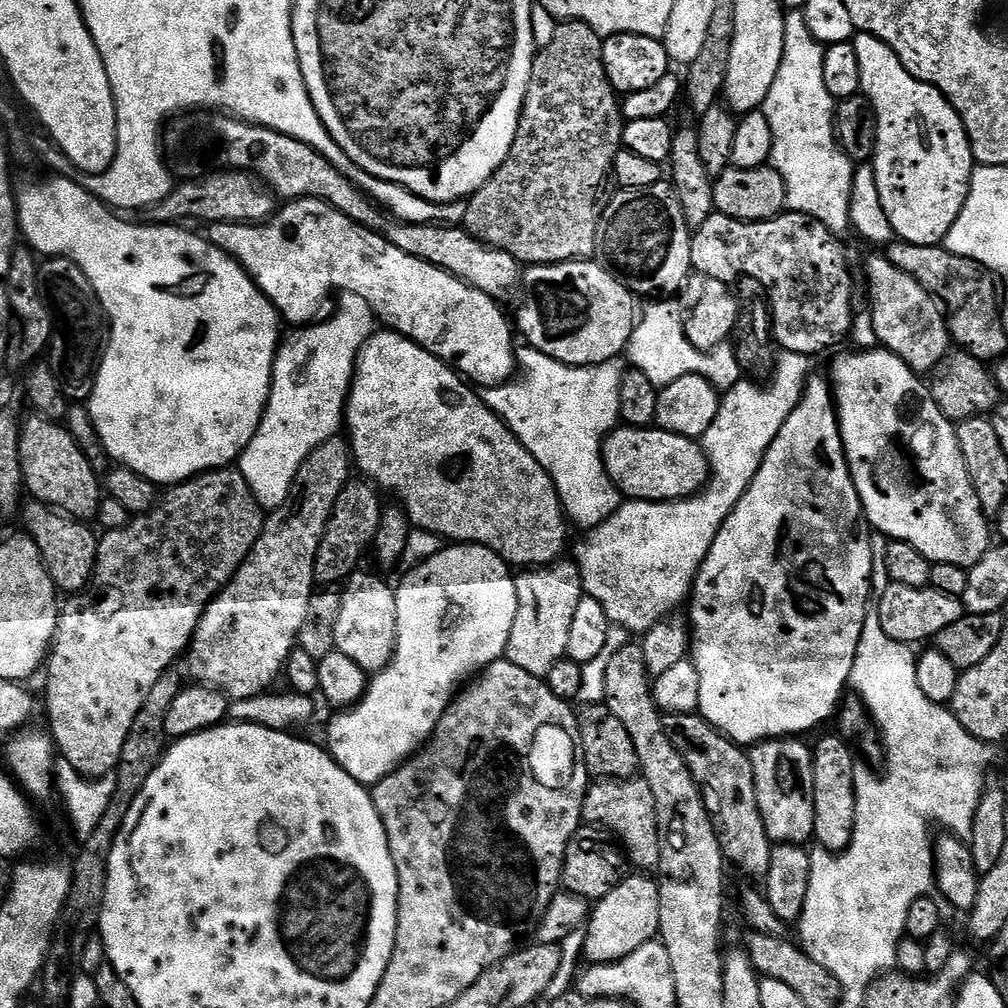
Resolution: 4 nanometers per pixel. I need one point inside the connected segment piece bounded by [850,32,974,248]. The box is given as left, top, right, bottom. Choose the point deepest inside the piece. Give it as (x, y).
(923, 161)

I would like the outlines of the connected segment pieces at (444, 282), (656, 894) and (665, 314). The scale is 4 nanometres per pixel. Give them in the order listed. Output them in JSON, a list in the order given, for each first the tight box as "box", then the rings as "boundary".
[{"box":[206,196,518,388],"boundary":[[[309,196],[287,201],[262,224],[209,224],[206,238],[226,255],[233,256],[252,275],[253,282],[264,291],[268,301],[287,323],[289,320],[295,326],[304,326],[315,321],[319,317],[316,315],[320,312],[320,296],[327,292],[353,292],[373,313],[376,311],[380,315],[384,323],[381,325],[400,333],[407,340],[413,340],[439,360],[450,362],[451,367],[473,385],[492,388],[496,384],[506,384],[517,371],[518,352],[515,347],[512,349],[514,328],[509,317],[508,320],[504,317],[497,301],[482,294],[482,290],[471,288],[465,280],[458,279],[454,274],[430,262],[422,262],[422,258],[414,258],[406,254],[406,250],[398,250],[398,246],[394,246],[379,232],[371,232],[361,224],[355,224],[346,218],[346,214],[334,210],[334,206],[326,202]]]},{"box":[584,875,660,965],"boundary":[[[625,875],[600,900],[595,901],[586,921],[584,936],[584,956],[589,965],[612,964],[616,960],[626,958],[626,954],[634,954],[638,946],[649,944],[657,939],[660,930],[660,885],[651,875]]]},{"box":[626,298,741,394],"boundary":[[[664,298],[649,304],[652,305],[645,312],[643,309],[642,315],[636,321],[636,328],[626,349],[626,357],[628,356],[629,360],[627,363],[646,374],[646,378],[654,382],[657,390],[665,388],[670,382],[678,382],[678,378],[701,376],[710,381],[717,392],[723,394],[741,380],[740,363],[731,343],[719,344],[708,352],[698,350],[690,342],[686,323],[684,324],[683,318],[680,317],[681,309],[671,299]]]}]

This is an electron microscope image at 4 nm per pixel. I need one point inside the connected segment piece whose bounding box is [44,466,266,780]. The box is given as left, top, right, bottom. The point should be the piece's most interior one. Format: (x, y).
(153, 578)

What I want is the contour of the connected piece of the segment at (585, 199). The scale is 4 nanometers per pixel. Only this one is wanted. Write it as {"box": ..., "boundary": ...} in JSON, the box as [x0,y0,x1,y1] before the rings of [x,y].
{"box":[463,20,626,265],"boundary":[[[565,20],[557,23],[554,38],[550,38],[550,46],[539,49],[535,60],[532,61],[532,73],[526,90],[524,109],[520,112],[518,134],[514,138],[514,146],[510,146],[510,154],[506,158],[506,162],[502,162],[498,171],[467,201],[468,209],[463,227],[467,228],[474,238],[478,238],[482,243],[487,244],[489,248],[506,250],[506,254],[510,254],[515,260],[519,260],[521,265],[564,264],[568,260],[587,260],[595,257],[598,222],[606,210],[610,193],[614,188],[612,167],[614,166],[614,158],[622,150],[624,125],[626,123],[622,115],[621,101],[618,99],[617,93],[613,92],[612,84],[606,78],[606,70],[602,62],[603,49],[604,40],[601,36],[593,28],[583,24],[581,20]]]}

